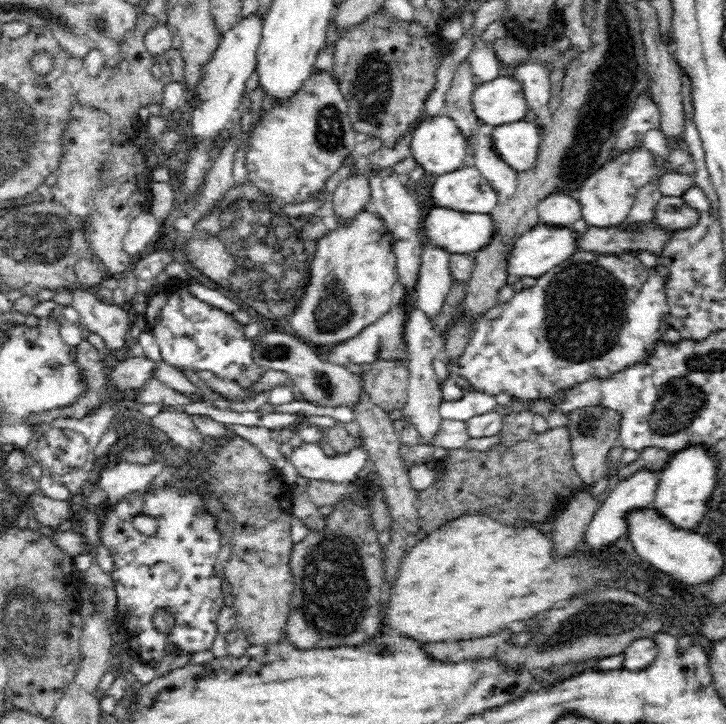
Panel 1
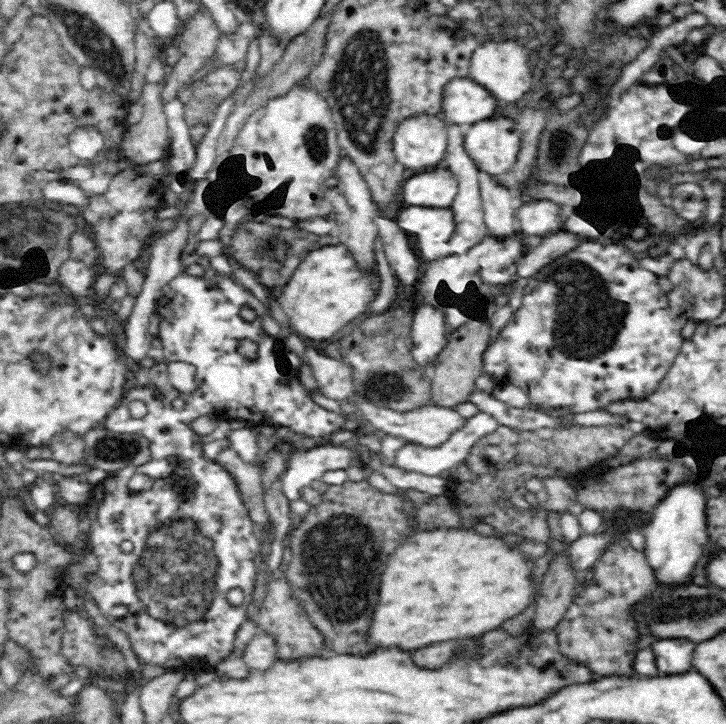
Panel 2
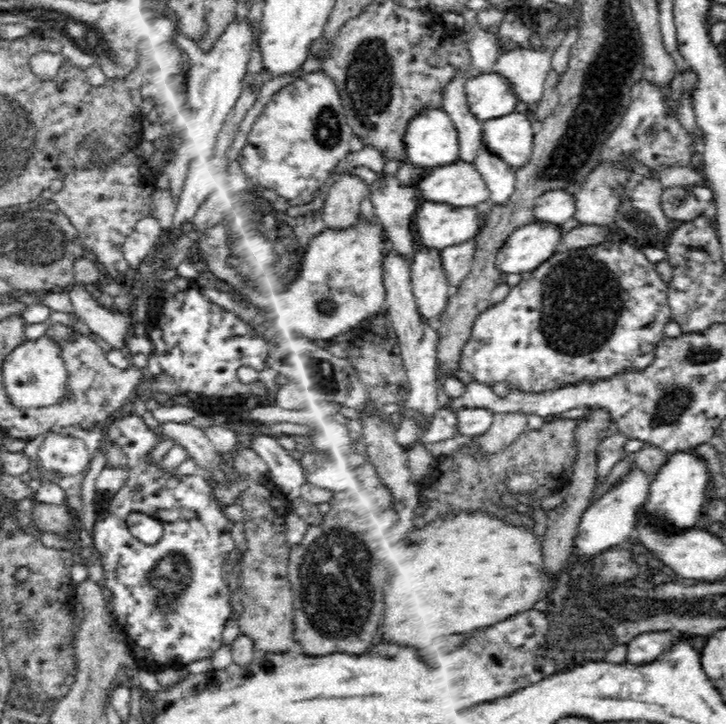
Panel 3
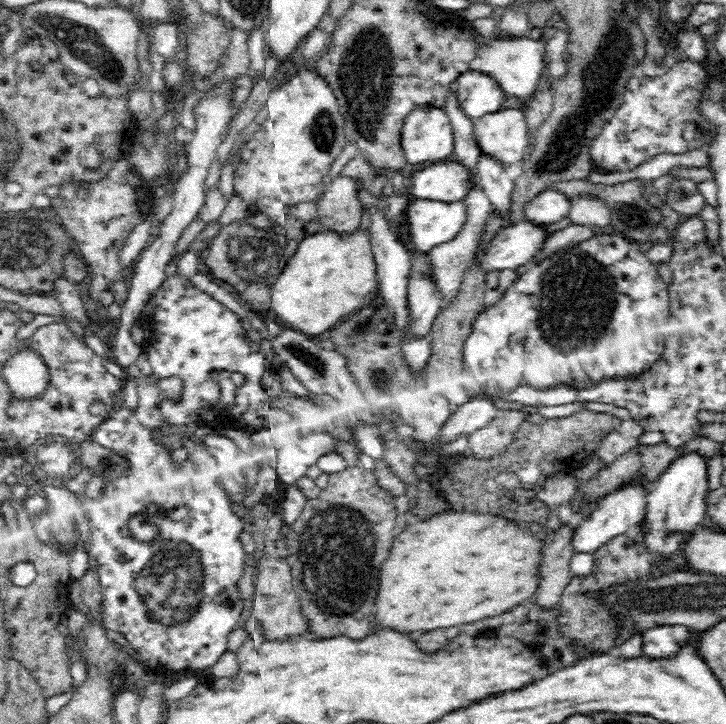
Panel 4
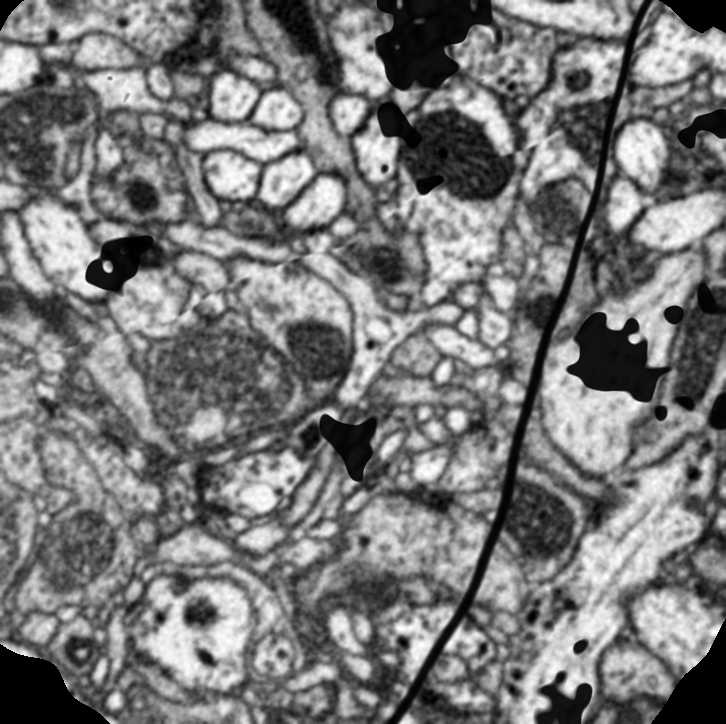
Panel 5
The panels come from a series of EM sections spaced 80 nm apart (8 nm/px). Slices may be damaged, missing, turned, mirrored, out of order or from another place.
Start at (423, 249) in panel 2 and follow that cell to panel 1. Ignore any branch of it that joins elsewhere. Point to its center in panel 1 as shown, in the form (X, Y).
(456, 233)

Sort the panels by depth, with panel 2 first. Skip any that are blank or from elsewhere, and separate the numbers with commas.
2, 4, 3, 1, 5

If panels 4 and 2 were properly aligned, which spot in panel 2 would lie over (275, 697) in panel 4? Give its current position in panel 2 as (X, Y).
(280, 711)

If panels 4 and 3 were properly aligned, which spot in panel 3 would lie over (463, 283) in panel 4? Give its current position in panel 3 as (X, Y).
(465, 286)

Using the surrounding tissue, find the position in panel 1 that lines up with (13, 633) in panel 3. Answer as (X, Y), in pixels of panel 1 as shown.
(10, 627)

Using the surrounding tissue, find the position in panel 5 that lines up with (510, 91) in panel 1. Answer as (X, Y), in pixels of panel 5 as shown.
(226, 88)

